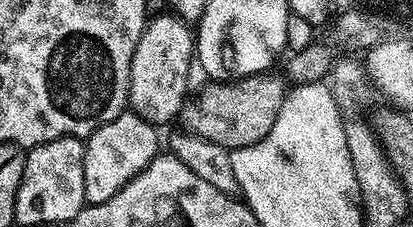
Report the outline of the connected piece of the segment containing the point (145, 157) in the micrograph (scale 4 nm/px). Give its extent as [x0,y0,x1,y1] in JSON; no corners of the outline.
[85,110,160,204]

